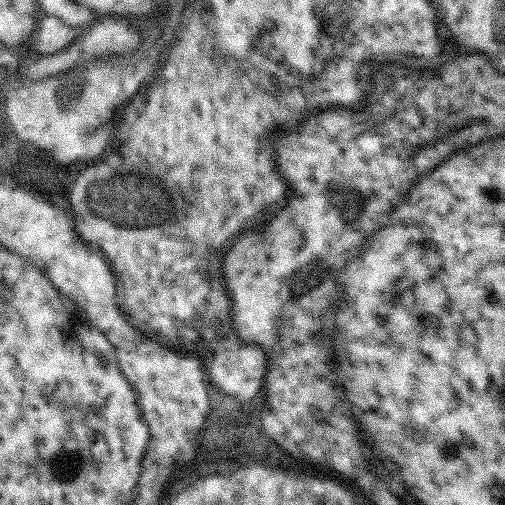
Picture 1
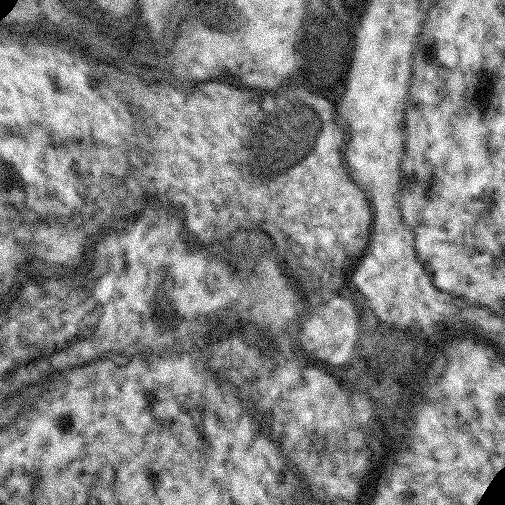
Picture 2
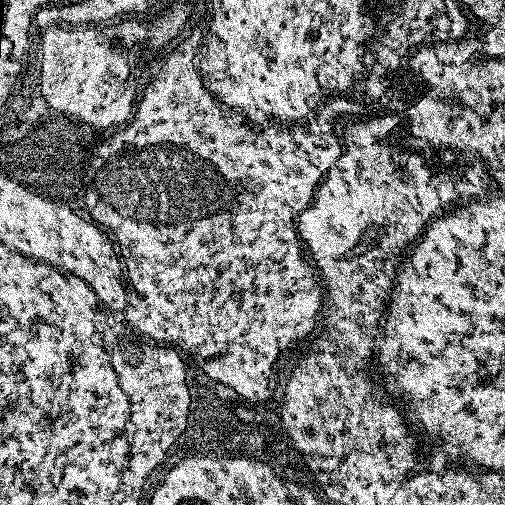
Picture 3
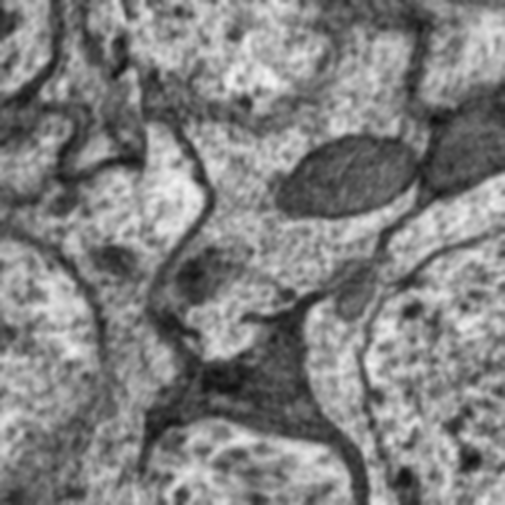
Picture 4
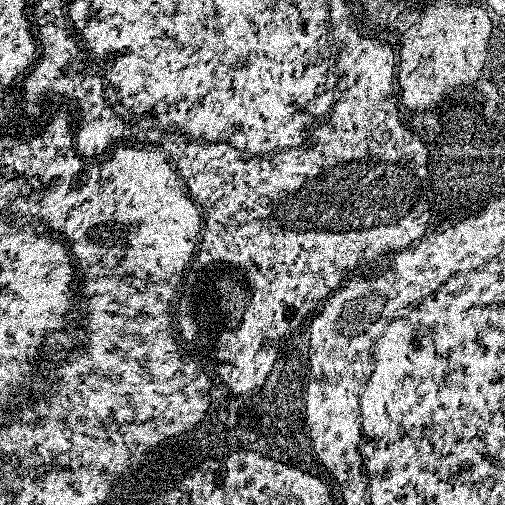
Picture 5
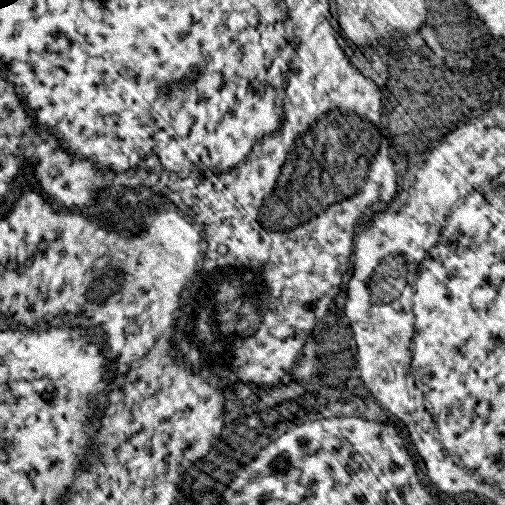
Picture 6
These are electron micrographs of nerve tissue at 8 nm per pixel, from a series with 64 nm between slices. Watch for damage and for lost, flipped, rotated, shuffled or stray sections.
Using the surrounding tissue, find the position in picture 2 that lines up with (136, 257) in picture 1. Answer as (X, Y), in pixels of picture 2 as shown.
(320, 179)

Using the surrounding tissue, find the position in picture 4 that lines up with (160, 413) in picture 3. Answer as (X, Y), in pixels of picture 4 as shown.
(333, 383)

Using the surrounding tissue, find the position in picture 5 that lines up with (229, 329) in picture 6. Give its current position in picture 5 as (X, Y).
(221, 324)

